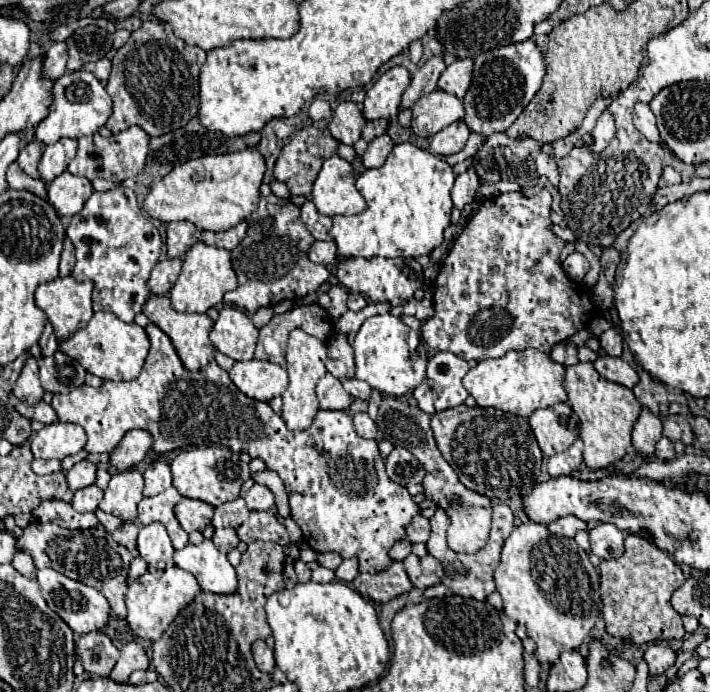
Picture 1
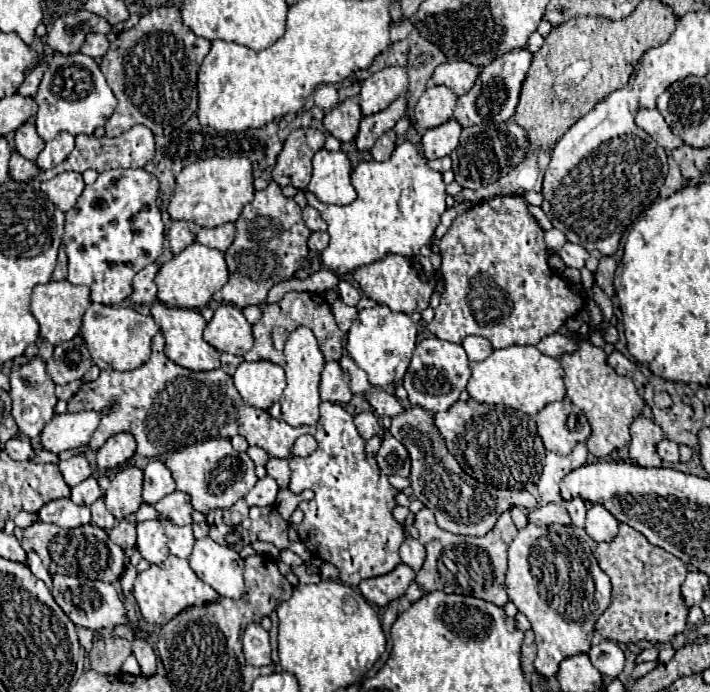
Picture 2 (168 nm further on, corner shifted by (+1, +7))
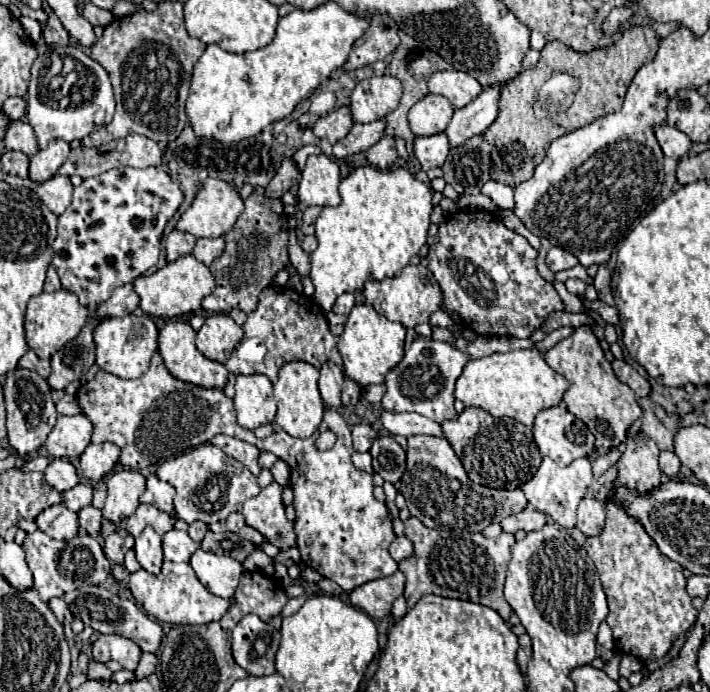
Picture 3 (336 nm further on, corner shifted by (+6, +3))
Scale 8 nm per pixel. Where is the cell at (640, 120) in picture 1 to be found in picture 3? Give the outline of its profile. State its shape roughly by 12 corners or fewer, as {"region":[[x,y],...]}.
{"region":[[667,124],[655,128],[665,174],[674,174],[689,154],[689,136]]}

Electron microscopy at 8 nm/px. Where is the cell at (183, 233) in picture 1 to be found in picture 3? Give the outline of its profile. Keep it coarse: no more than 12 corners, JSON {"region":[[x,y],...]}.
{"region":[[173,230],[165,242],[167,262],[191,254],[197,238]]}

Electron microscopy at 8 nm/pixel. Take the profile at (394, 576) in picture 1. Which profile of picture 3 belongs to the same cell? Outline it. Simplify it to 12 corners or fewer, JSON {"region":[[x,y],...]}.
{"region":[[397,570],[349,594],[355,608],[371,618],[391,612],[403,594],[405,576]]}

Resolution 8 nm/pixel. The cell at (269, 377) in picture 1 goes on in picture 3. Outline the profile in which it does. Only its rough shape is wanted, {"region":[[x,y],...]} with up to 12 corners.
{"region":[[263,374],[237,376],[237,422],[255,430],[275,418],[273,386]]}

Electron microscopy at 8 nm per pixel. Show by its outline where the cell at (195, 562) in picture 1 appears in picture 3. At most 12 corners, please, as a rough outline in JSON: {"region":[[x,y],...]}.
{"region":[[201,548],[191,566],[215,596],[235,594],[243,566]]}

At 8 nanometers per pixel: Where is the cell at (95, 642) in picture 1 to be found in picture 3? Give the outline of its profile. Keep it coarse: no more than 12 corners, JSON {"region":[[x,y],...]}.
{"region":[[115,634],[99,636],[93,660],[117,660],[135,672],[143,650]]}

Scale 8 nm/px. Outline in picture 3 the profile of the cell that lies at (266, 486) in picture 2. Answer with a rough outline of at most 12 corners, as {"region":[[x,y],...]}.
{"region":[[273,482],[243,504],[247,526],[285,552],[295,546],[283,486]]}

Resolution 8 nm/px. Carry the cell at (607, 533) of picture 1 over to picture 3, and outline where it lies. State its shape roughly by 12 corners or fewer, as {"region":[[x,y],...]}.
{"region":[[583,498],[577,508],[577,528],[599,536],[605,524],[603,504]]}

